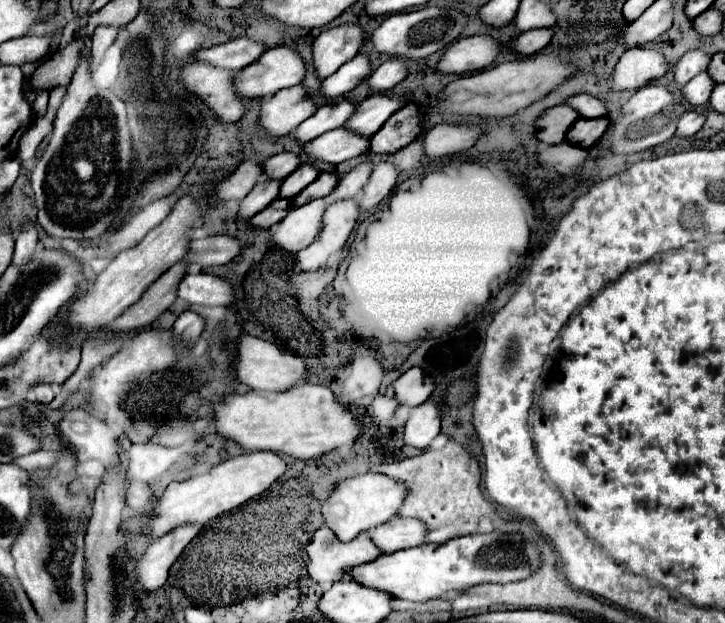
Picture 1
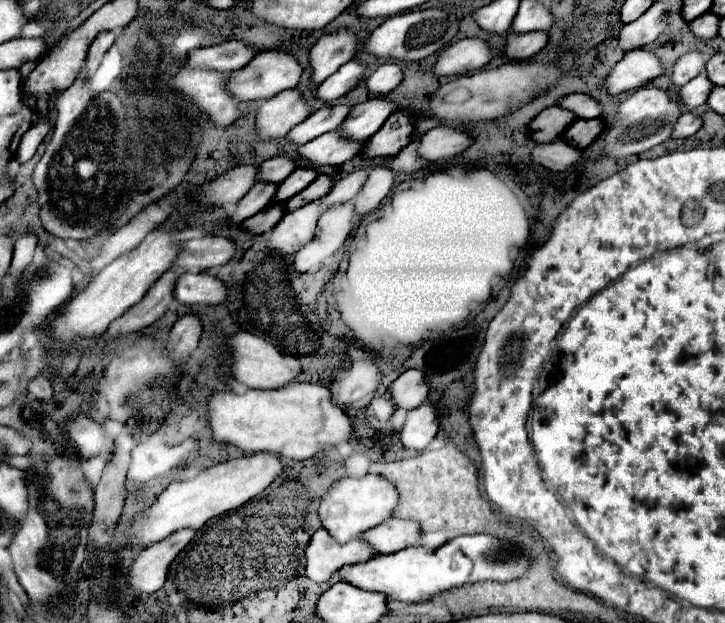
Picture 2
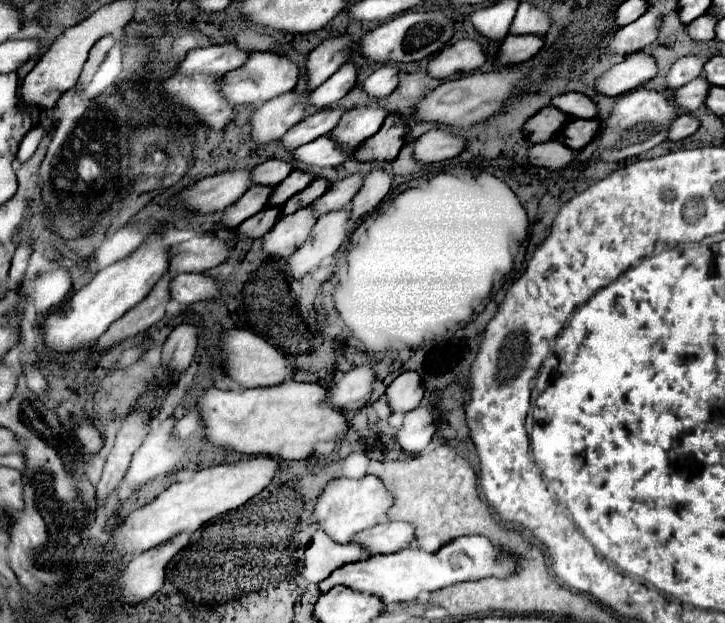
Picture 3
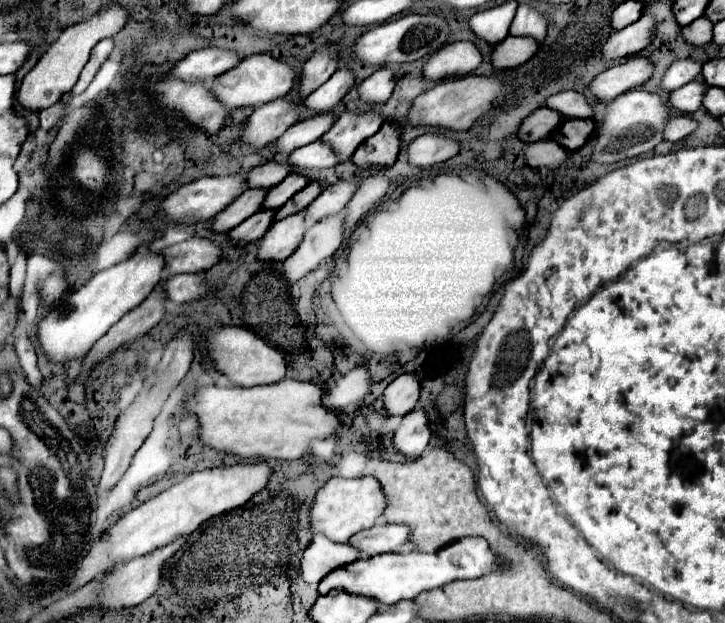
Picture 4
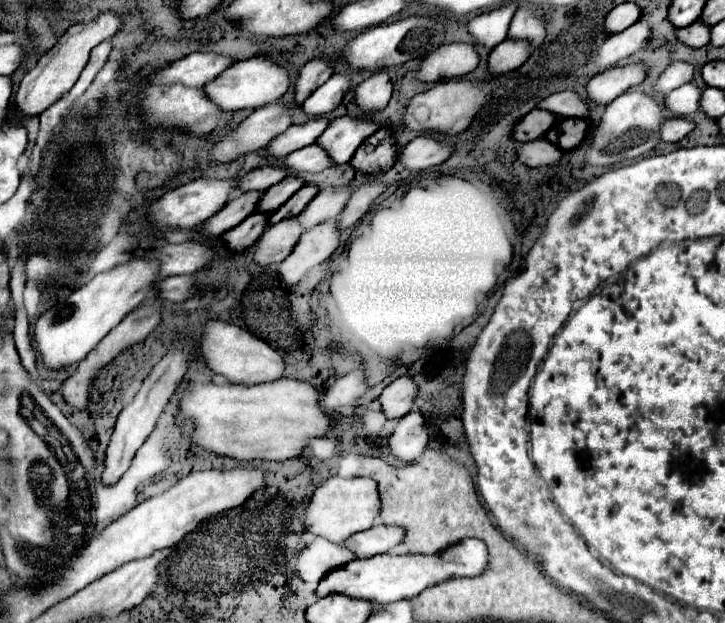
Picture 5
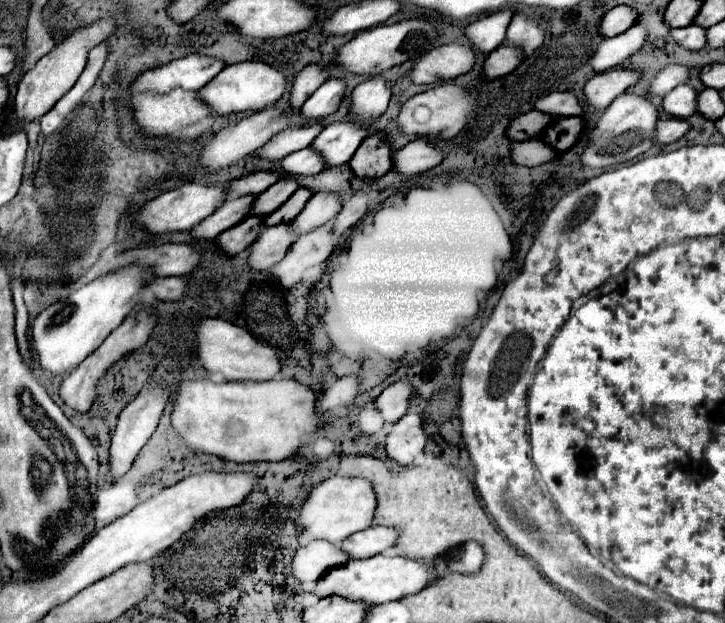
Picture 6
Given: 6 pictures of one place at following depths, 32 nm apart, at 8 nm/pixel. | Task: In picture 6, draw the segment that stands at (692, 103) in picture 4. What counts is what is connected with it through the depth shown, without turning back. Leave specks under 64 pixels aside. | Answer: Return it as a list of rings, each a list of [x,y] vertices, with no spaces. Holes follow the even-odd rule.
[[[682,84],[664,96],[662,108],[674,118],[688,118],[696,112],[696,96],[698,92],[690,84]]]

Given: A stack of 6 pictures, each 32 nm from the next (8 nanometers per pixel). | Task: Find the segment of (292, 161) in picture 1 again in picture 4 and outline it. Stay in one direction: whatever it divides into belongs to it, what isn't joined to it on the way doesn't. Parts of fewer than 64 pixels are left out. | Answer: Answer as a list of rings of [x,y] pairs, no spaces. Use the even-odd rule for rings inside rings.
[[[266,162],[262,166],[256,166],[246,174],[248,188],[272,188],[280,184],[290,174],[290,170],[290,164],[280,162]]]

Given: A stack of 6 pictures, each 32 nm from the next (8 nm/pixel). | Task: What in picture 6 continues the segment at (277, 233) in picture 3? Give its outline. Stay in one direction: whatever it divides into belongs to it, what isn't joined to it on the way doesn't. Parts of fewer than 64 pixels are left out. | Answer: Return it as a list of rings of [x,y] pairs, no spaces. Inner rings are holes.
[[[282,222],[264,228],[254,240],[254,244],[248,248],[250,266],[254,270],[268,270],[270,266],[278,264],[288,254],[288,248],[294,244],[296,238],[298,232],[296,228],[292,228],[292,222]]]

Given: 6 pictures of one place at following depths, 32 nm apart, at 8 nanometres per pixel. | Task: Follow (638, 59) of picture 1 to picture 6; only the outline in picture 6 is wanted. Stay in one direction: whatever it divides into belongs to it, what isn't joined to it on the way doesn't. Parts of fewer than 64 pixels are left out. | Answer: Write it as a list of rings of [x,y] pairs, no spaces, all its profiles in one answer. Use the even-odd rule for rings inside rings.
[[[612,68],[602,74],[594,74],[584,86],[586,102],[594,110],[604,110],[616,96],[626,92],[630,86],[638,84],[638,80],[640,80],[638,68]]]

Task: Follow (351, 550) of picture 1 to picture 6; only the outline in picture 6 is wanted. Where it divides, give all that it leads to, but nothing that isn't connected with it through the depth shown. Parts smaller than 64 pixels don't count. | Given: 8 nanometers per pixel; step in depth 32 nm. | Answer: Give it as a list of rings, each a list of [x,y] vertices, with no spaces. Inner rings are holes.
[[[314,540],[308,546],[298,548],[294,556],[294,576],[300,582],[314,584],[316,580],[320,580],[324,572],[346,562],[348,556],[344,556],[344,552],[340,552],[338,546],[330,544],[328,540]]]

